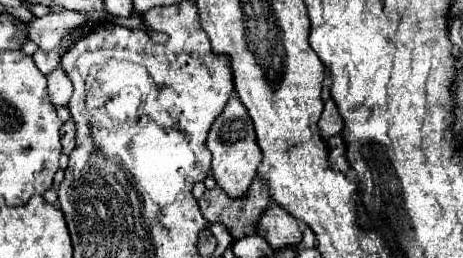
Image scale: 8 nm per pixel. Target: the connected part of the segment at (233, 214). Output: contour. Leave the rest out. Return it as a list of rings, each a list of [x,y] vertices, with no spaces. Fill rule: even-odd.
[[[260,176],[254,178],[242,200],[232,200],[218,186],[206,190],[204,196],[198,200],[204,218],[208,222],[220,222],[230,228],[230,232],[234,232],[234,238],[242,238],[246,234],[256,232],[258,218],[268,206],[268,202],[270,194],[266,192],[266,184],[262,184]]]

